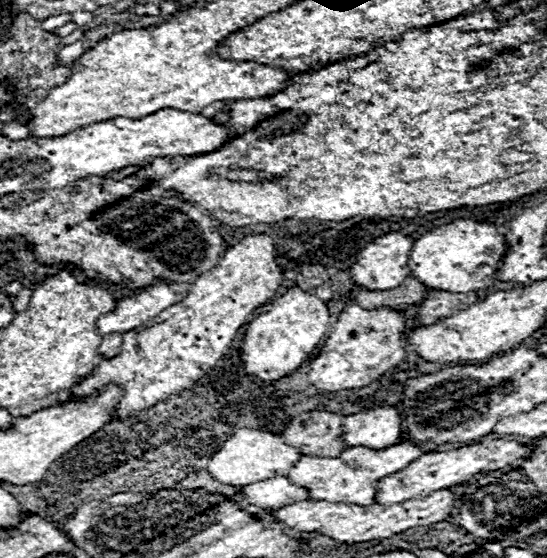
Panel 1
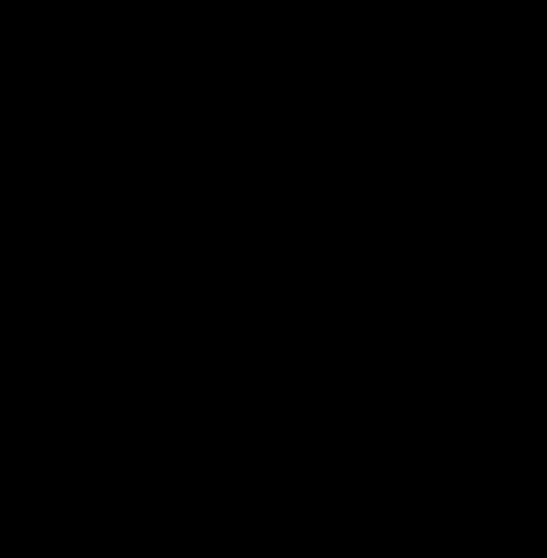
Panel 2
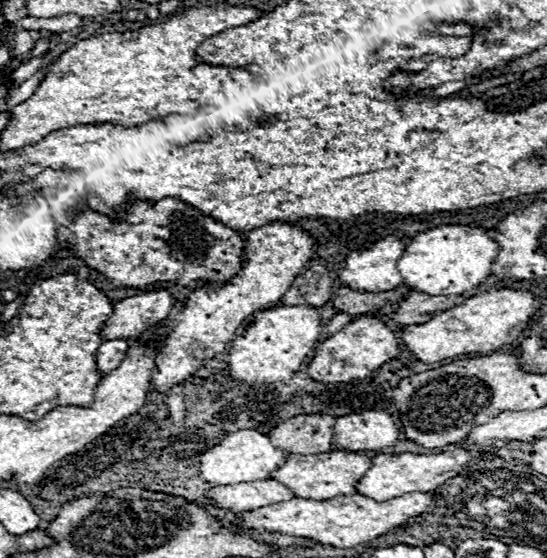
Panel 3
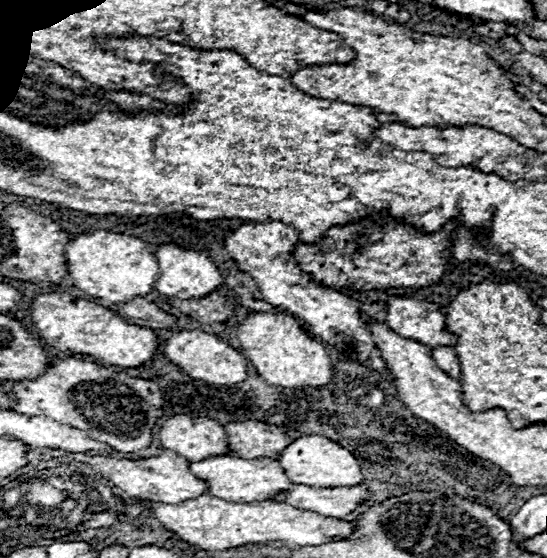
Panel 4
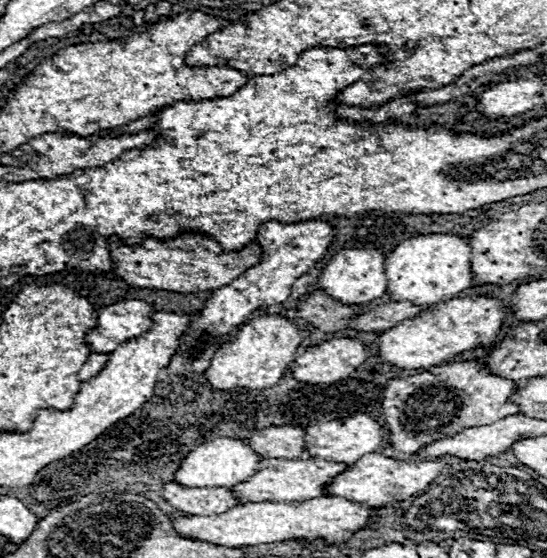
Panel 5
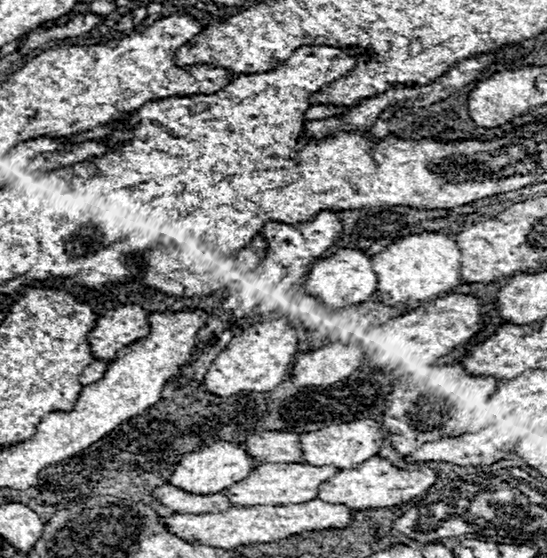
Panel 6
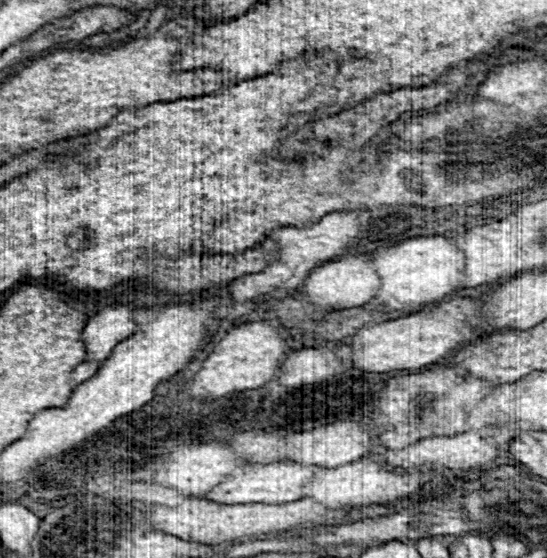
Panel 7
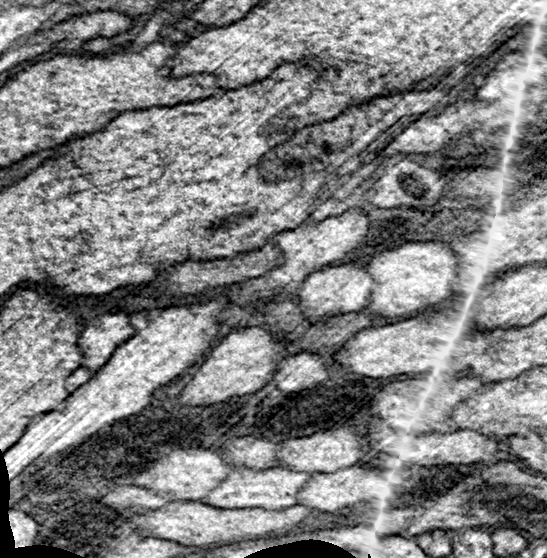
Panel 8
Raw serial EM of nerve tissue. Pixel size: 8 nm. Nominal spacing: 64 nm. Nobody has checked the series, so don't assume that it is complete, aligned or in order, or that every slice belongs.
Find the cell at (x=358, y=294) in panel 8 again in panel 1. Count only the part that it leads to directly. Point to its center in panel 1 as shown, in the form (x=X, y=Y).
(x=385, y=263)

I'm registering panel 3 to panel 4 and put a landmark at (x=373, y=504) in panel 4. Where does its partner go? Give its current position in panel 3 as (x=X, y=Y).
(x=179, y=501)

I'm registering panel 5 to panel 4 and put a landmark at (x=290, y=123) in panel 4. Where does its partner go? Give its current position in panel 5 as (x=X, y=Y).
(x=256, y=123)

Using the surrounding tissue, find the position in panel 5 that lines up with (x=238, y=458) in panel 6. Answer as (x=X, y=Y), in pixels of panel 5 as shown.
(x=233, y=455)

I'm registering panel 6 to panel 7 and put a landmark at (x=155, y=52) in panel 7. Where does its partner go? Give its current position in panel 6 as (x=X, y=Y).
(x=150, y=49)

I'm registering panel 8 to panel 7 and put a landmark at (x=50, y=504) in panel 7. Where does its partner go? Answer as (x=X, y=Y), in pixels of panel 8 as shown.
(x=49, y=509)

